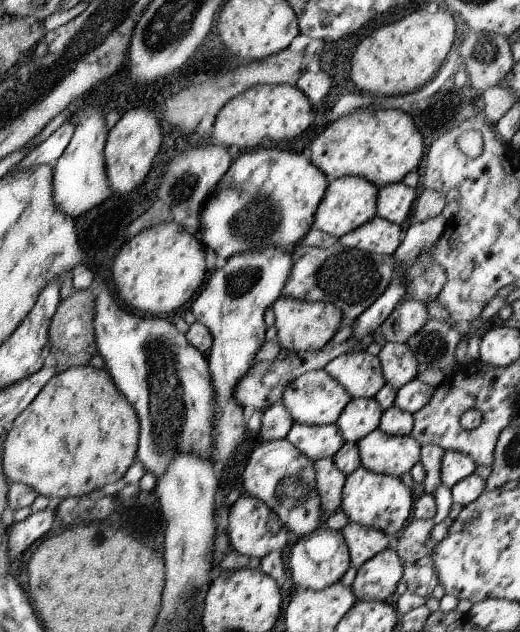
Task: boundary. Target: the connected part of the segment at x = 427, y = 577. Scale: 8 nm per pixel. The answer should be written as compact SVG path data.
M412 518L407 522L400 536L393 539L392 547L395 548L403 566L402 578L407 584L407 591L421 597L429 597L435 587L439 585L438 575L432 560L433 550L438 544L431 538L431 533L436 523L433 519L416 520Z

